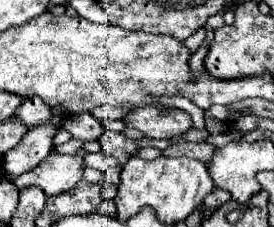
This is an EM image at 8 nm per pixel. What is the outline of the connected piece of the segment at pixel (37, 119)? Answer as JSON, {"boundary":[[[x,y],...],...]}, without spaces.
{"boundary":[[[32,96],[30,100],[24,100],[24,102],[22,102],[22,106],[18,108],[16,116],[18,116],[28,128],[32,128],[32,126],[36,126],[36,124],[40,124],[40,122],[46,122],[46,120],[52,116],[52,112],[50,112],[50,108],[46,108],[46,102],[44,102],[40,96]]]}

